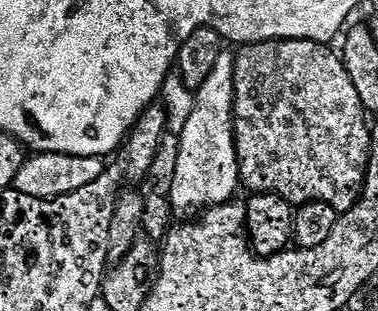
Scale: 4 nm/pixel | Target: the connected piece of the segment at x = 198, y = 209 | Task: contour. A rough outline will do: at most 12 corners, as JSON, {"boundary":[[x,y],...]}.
{"boundary":[[223,50],[184,126],[170,205],[235,199],[234,57]]}

